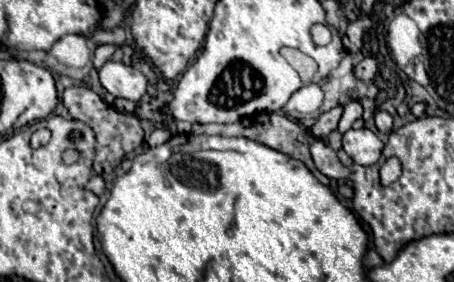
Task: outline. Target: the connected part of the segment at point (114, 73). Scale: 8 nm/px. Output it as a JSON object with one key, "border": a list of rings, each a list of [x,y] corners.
{"border":[[[106,61],[100,69],[98,69],[98,77],[102,87],[114,95],[114,97],[124,97],[130,101],[140,101],[142,95],[146,93],[146,77],[124,63],[118,61]]]}

